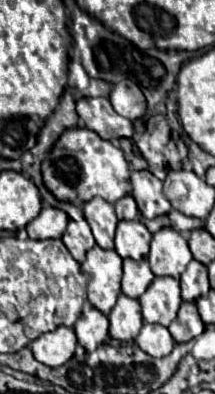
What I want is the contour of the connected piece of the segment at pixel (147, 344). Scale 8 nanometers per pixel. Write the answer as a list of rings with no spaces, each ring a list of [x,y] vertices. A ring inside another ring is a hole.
[[[143,324],[135,342],[143,352],[147,352],[153,358],[167,356],[175,346],[171,332],[161,324]]]

